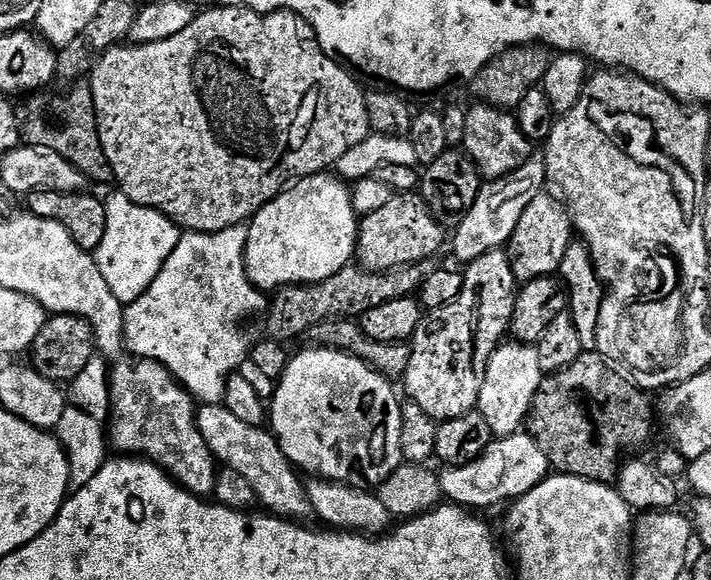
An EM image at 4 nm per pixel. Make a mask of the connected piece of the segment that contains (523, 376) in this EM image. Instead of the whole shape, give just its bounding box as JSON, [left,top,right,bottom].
[478,342,546,438]

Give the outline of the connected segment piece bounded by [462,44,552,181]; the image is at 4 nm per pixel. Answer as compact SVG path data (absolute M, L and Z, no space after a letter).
M521 45L499 54L486 65L473 79L468 88L486 104L470 106L467 111L465 140L463 151L473 160L481 175L487 180L507 179L514 170L518 170L533 157L531 141L521 130L519 119L498 108L517 109L525 103L532 89L541 85L550 66L552 54L544 45Z

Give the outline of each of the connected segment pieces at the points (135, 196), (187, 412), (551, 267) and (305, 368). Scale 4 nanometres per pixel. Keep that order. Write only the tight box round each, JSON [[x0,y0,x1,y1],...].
[[90,6,370,232],[110,358,218,498],[510,195,574,282],[270,346,404,490]]

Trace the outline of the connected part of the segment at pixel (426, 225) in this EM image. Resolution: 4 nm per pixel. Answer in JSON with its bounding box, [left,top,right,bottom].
[356,194,445,272]

